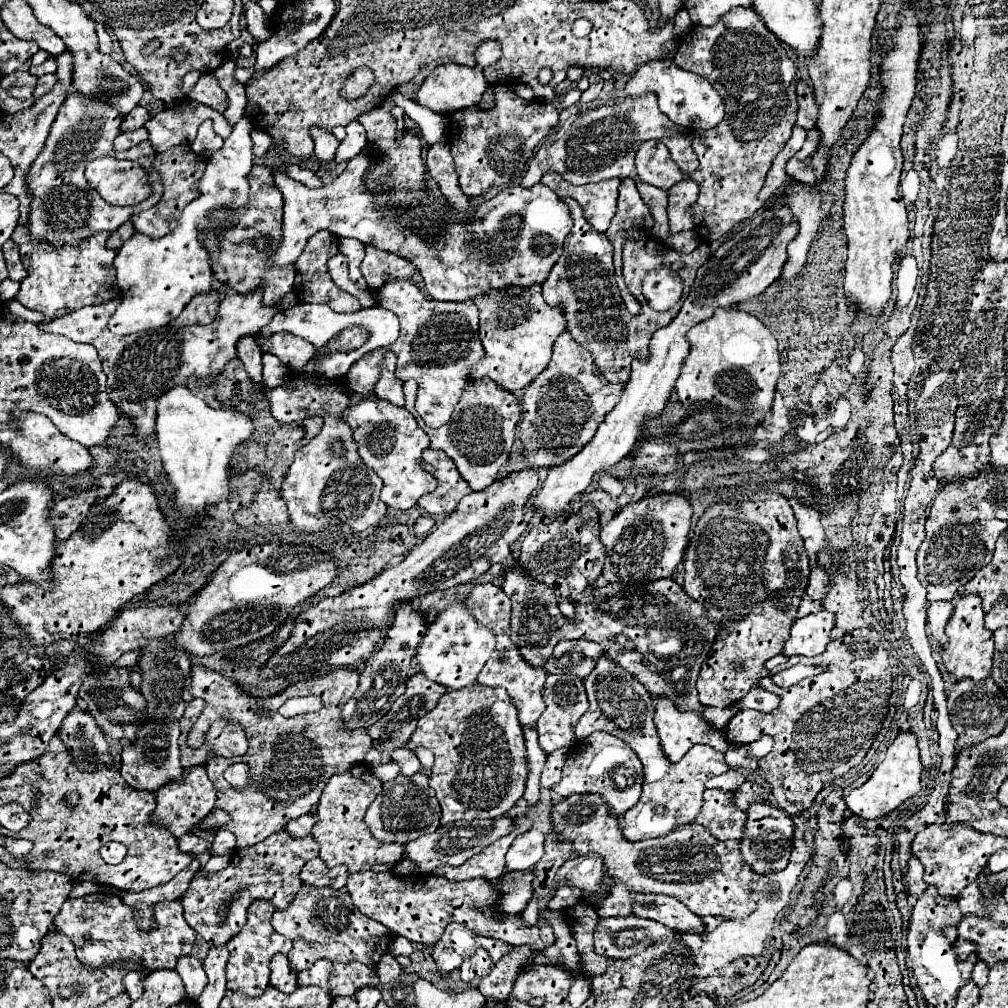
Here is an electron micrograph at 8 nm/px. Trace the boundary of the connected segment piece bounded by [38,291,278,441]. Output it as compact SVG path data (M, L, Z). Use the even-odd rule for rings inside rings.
M260 291L252 295L228 295L220 301L218 315L208 325L192 327L160 327L158 331L142 335L114 335L108 329L108 319L114 315L120 299L110 299L100 305L90 305L74 311L72 315L54 319L50 323L38 323L38 329L44 333L64 335L78 343L90 343L96 347L104 373L108 377L108 395L112 403L130 419L138 441L154 437L156 421L156 401L164 391L174 385L186 385L188 379L206 379L216 377L224 371L226 363L236 359L236 343L246 335L256 335L278 309L264 307ZM182 339L182 351L180 351Z

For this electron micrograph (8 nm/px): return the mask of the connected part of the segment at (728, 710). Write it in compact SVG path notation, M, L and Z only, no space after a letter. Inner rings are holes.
M704 707L704 711L702 711L702 715L704 715L704 719L708 721L708 723L728 723L734 715L736 715L736 707L724 707L724 709L720 709L720 707Z

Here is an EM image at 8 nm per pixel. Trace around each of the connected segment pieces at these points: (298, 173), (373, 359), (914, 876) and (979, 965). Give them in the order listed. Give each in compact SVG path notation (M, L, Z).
M290 163L290 165L286 165L284 171L286 171L288 177L292 177L292 179L296 179L296 181L308 185L308 187L320 187L320 185L322 185L320 177L318 177L314 171L310 171L310 169L306 169L306 167L298 165L298 163Z
M386 347L376 349L374 353L364 355L362 361L356 361L354 367L350 367L350 371L346 373L346 379L348 379L348 387L354 393L366 395L372 391L372 387L376 385L378 373L380 373L380 359L382 359L384 351L386 351Z
M912 857L912 859L908 861L906 873L904 873L904 885L906 885L906 889L908 889L910 895L920 897L920 895L926 891L928 885L926 885L926 881L922 879L922 875L924 875L924 867L918 863L916 857Z
M982 959L976 961L974 965L974 971L972 971L972 981L978 985L978 987L984 987L988 983L988 967Z

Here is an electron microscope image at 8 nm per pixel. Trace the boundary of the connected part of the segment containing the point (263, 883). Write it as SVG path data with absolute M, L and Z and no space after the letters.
M288 831L274 833L268 839L238 851L232 857L230 865L220 873L196 873L190 889L182 897L184 917L194 927L194 931L202 935L212 947L222 947L246 923L246 909L252 901L262 899L270 901L276 909L284 909L292 901L292 893L296 895L302 885L298 877L300 867L304 867L304 863L314 859L316 855L318 845L314 843L312 835L292 837L288 835Z

